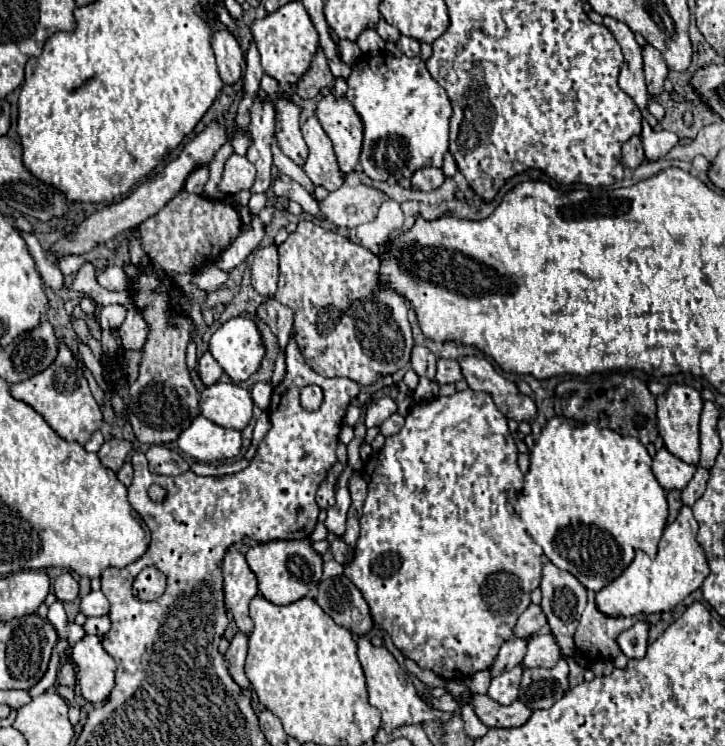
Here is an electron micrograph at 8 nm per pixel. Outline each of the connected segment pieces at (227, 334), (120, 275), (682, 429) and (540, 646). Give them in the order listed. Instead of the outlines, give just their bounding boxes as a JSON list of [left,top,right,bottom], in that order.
[[208,316,264,382],[98,266,126,290],[656,386,702,464],[524,634,562,668]]

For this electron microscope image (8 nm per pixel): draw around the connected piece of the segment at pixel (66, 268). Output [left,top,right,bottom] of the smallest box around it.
[58,256,84,276]

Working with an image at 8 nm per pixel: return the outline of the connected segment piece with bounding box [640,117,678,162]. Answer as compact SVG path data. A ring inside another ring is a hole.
M642 118L642 146L644 146L644 154L650 162L656 162L660 158L664 158L676 144L678 144L678 136L674 132L668 130L652 130L646 118Z

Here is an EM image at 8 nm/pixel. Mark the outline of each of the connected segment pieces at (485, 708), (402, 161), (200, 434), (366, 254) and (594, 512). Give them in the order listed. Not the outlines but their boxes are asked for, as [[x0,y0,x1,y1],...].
[[472,694,530,728],[346,54,452,180],[178,416,242,462],[276,220,414,386],[514,416,668,592]]

